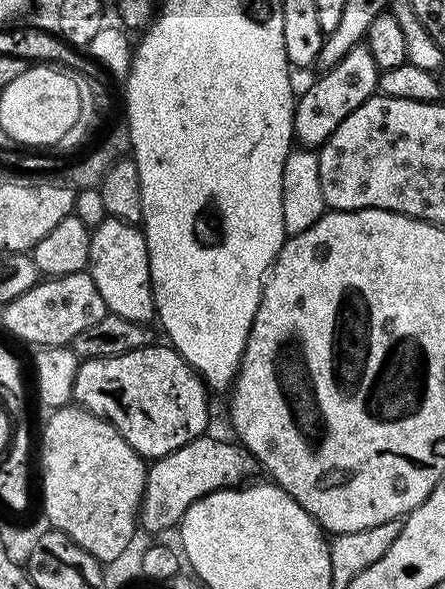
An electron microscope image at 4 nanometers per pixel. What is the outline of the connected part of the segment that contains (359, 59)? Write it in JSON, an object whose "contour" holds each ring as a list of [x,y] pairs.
{"contour":[[[368,46],[353,47],[351,53],[339,61],[339,65],[322,70],[320,74],[302,95],[300,92],[293,108],[293,133],[296,142],[305,149],[319,149],[323,146],[343,122],[343,117],[351,117],[351,113],[355,113],[363,101],[378,94],[379,69]]]}

